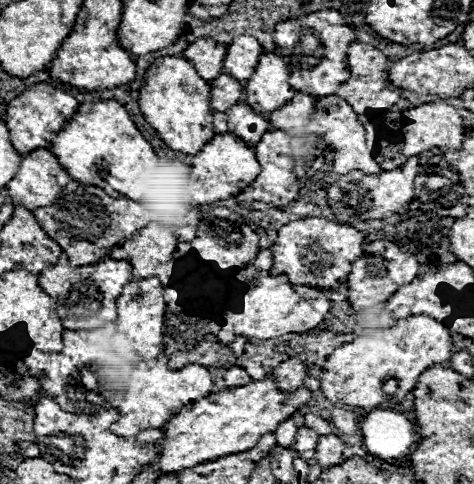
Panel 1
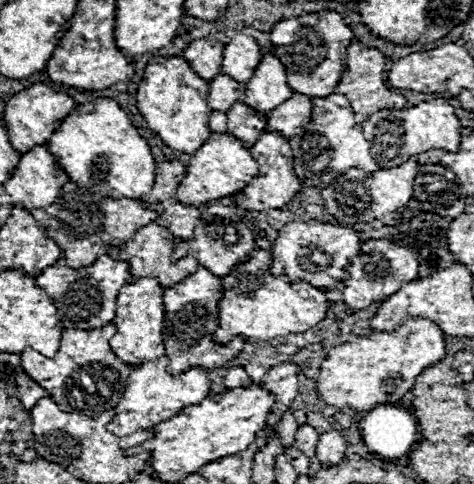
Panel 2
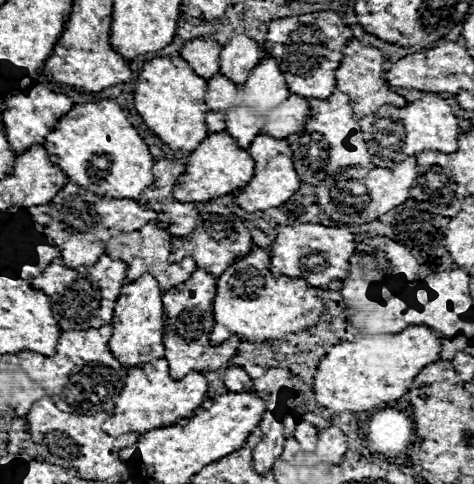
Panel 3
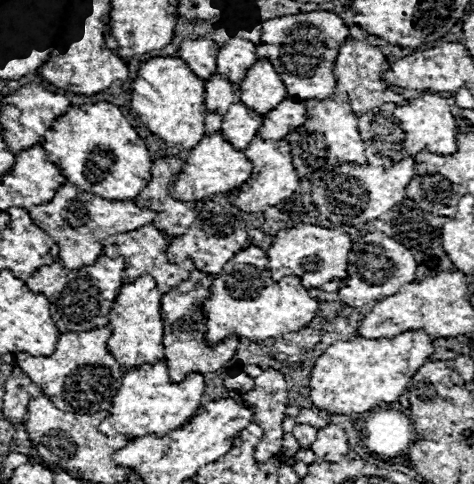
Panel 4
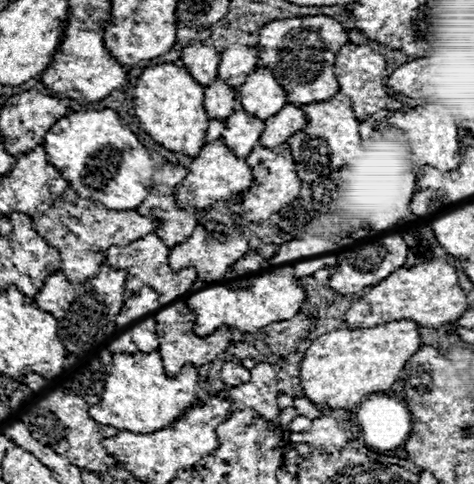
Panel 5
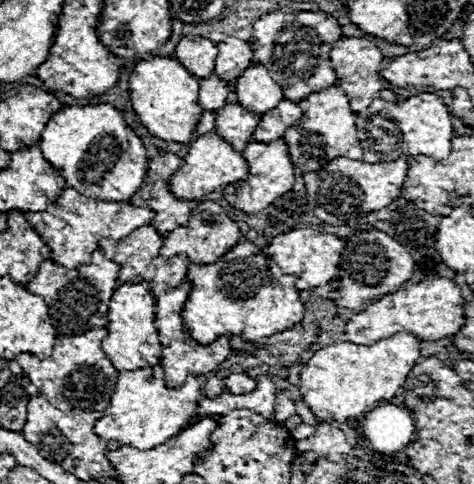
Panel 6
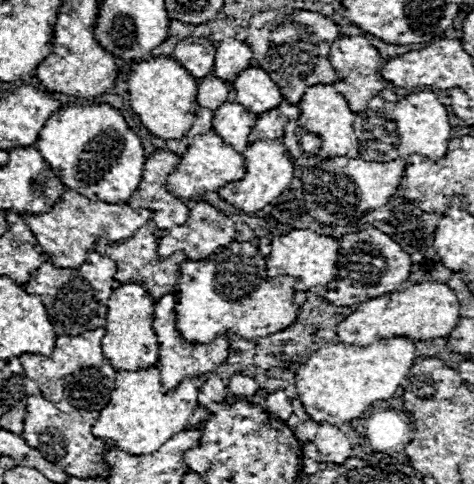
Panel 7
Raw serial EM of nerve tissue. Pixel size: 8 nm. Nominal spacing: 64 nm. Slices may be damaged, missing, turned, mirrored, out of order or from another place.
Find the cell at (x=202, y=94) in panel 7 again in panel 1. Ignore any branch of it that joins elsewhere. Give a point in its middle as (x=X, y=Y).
(x=225, y=91)

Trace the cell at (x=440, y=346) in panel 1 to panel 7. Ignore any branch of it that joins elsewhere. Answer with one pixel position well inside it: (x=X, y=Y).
(x=338, y=385)

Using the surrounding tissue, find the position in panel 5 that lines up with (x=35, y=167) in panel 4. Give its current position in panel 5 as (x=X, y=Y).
(x=36, y=170)

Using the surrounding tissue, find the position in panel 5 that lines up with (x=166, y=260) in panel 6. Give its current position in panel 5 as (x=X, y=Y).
(x=171, y=270)

